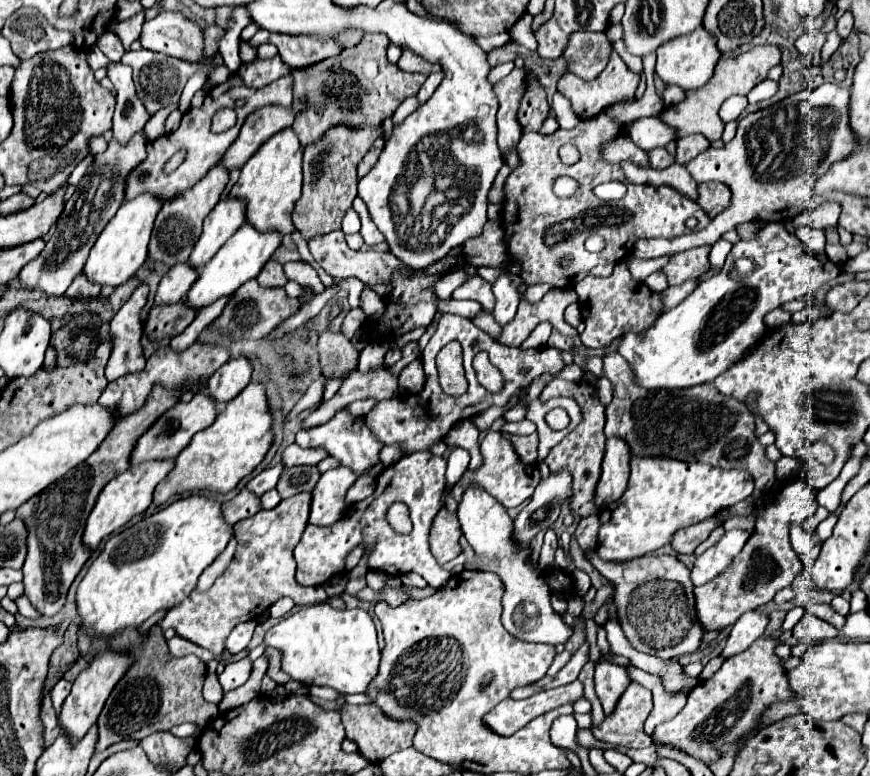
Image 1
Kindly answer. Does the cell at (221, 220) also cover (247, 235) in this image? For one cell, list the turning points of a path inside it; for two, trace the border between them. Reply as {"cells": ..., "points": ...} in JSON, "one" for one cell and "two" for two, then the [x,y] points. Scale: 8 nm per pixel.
{"cells":"two","points":[[200,270],[217,254],[221,246],[246,223]]}

